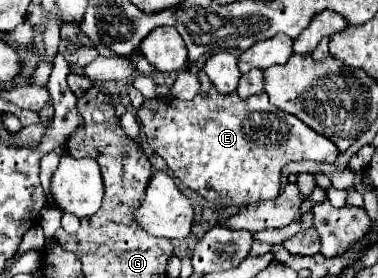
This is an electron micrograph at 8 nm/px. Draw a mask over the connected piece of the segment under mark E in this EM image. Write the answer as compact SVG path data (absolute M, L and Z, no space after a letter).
M199 71L201 83L191 101L177 97L145 99L137 111L143 123L147 143L165 159L169 169L195 193L209 203L251 205L279 195L279 171L289 161L325 161L333 163L339 155L335 143L299 123L293 115L275 111L267 93L241 99L237 91L221 95Z

